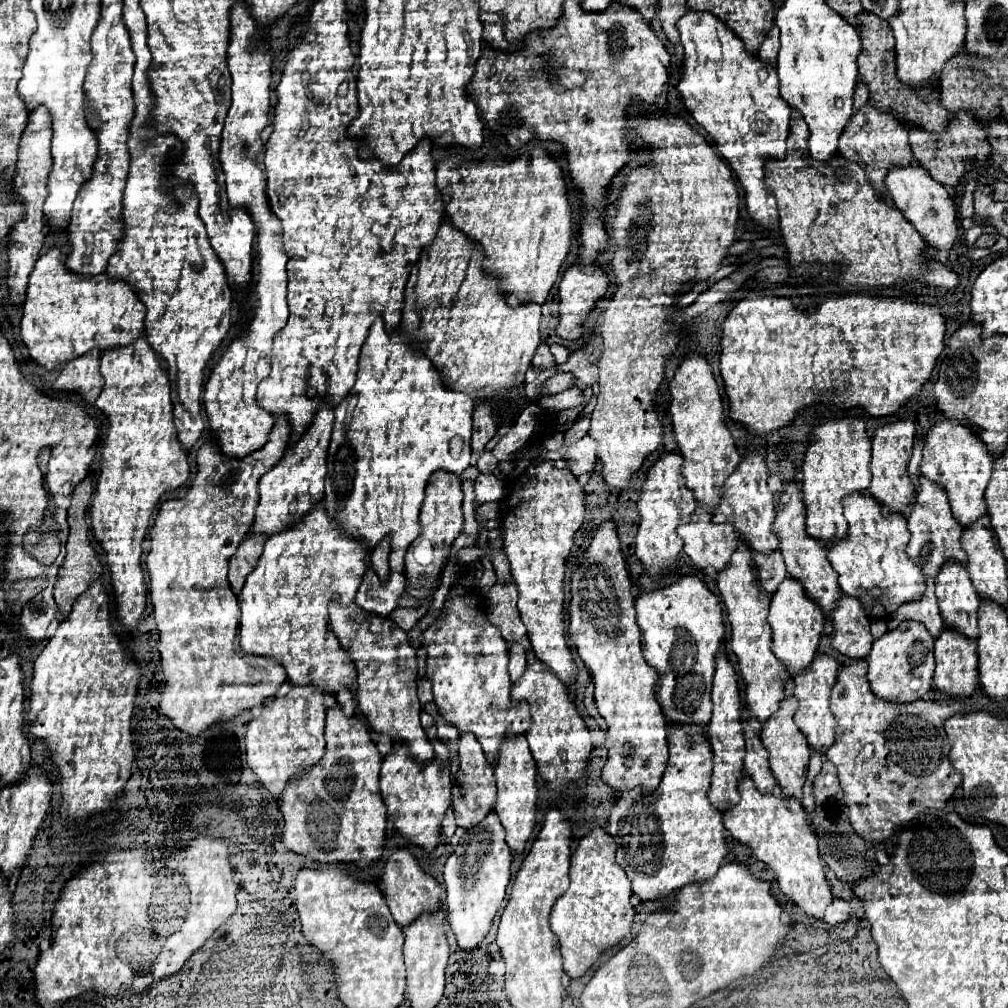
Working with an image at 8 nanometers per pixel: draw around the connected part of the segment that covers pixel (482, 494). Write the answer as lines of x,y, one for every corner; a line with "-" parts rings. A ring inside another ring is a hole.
479,475
475,479
475,503
503,501
505,495
507,495
507,485
499,481
495,475

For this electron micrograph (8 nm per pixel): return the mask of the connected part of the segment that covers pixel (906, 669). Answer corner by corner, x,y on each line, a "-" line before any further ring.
911,621
905,627
893,629
885,633
881,639
873,643
873,649
867,657
869,665
869,683
871,691
885,701
891,703
913,703
923,699
927,691
933,689
933,673
935,673
935,659
933,659
933,643
935,639
929,635
925,625

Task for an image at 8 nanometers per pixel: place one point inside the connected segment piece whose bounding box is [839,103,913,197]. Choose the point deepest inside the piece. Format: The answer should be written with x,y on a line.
874,140

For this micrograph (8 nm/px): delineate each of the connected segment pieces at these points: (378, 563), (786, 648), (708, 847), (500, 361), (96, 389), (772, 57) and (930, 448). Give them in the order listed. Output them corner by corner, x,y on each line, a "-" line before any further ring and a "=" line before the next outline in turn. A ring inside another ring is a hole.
383,539
383,541
379,543
379,547
373,551
373,557
371,557
375,571
377,571
377,575
379,575
383,581
385,581
385,577
387,577
387,573
389,573
387,557
389,557
389,541
=
787,577
781,585
779,591
771,599
771,609
767,615
767,621
771,625
771,637
773,637
773,653
775,657
785,665
787,679
793,679
797,673
809,669
817,647
819,639
823,633
823,613
813,601
807,597
803,585
791,577
=
669,725
669,763
659,789
653,795
643,795
639,789
623,793
611,807
607,833
617,843
617,863
625,869
633,883
633,893
641,901
655,901
677,893
691,883
711,879
727,857
727,841
723,837
723,817
709,803
707,791
711,785
711,747
701,735
687,735
681,725
=
445,219
433,243
421,253
417,265
411,269
407,289
405,289
405,309
401,319
401,329
409,333
409,341
421,341
421,353
433,361
433,367
441,373
441,379
447,381
449,389
467,391
475,403
479,401
495,401
517,389
525,383
525,373
531,367
533,355
541,343
539,337
539,321
541,321
541,305
529,303
511,307
505,301
505,295
499,293
497,281
481,273
483,253
477,249
479,245
457,231
=
87,353
77,357
77,361
67,363
53,389
63,393
79,393
87,403
93,405
103,389
103,377
99,375
99,353
=
773,25
771,31
767,33
767,37
765,37
761,49
759,49
759,57
761,57
763,61
775,65
775,61
777,61
777,53
779,53
779,47
781,47
781,43
779,43
779,29
=
941,415
937,425
925,437
921,475
945,489
953,517
959,521
961,527
973,525
973,521
987,513
987,503
983,495
991,479
991,471
993,457
989,455
987,447
981,445
981,439
977,439
977,435
973,435
967,425

